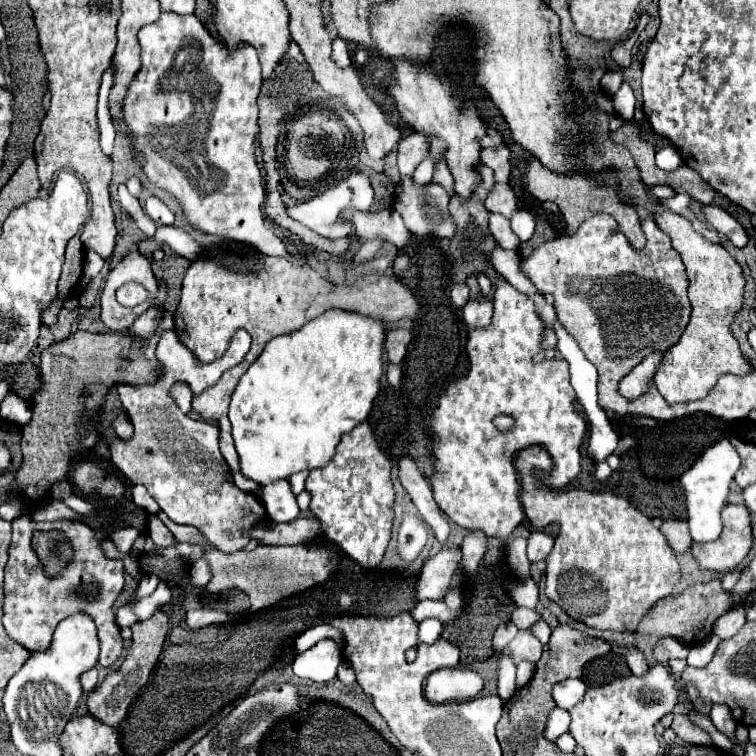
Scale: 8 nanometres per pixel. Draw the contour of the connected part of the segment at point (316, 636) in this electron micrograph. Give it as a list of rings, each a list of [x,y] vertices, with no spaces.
[[[318,624],[318,626],[312,626],[312,628],[304,630],[296,638],[296,652],[308,650],[316,642],[320,642],[322,638],[332,638],[332,640],[336,640],[340,644],[340,636],[336,636],[336,628],[328,628],[328,624]]]

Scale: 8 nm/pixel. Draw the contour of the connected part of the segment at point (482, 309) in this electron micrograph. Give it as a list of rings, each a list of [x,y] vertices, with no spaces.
[[[480,296],[476,300],[470,300],[464,306],[462,316],[464,316],[466,330],[486,328],[490,324],[490,318],[492,318],[492,302],[488,298],[484,298],[484,296]]]

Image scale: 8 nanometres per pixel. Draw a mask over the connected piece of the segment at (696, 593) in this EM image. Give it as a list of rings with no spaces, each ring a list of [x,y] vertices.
[[[712,578],[706,584],[692,584],[690,588],[686,588],[682,594],[678,596],[666,596],[662,600],[656,602],[656,606],[652,606],[648,610],[648,614],[640,620],[638,628],[636,628],[636,636],[648,638],[648,636],[674,636],[678,640],[682,640],[684,644],[698,644],[702,640],[708,638],[714,620],[724,614],[732,604],[732,592],[726,592],[722,588],[720,578]]]

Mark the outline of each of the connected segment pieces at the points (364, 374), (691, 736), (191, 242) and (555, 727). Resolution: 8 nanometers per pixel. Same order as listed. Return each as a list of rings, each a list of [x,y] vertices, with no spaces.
[[[326,310],[300,330],[268,342],[258,360],[240,378],[230,402],[230,422],[234,422],[234,442],[242,474],[264,486],[280,478],[290,478],[300,470],[314,470],[328,464],[340,438],[360,426],[372,412],[384,374],[382,354],[386,334],[388,326],[384,320],[350,310]]]
[[[674,714],[674,720],[672,720],[672,726],[670,726],[670,728],[676,732],[676,736],[680,736],[680,738],[682,738],[684,742],[688,742],[688,744],[712,746],[710,736],[708,736],[702,728],[694,726],[684,714]]]
[[[165,225],[157,228],[154,236],[156,242],[168,244],[176,254],[196,260],[202,254],[202,246],[186,231],[173,225]]]
[[[554,708],[548,716],[548,724],[546,724],[546,730],[544,734],[548,736],[548,740],[556,740],[556,734],[566,734],[570,732],[570,714],[568,710],[562,710],[562,708]]]

